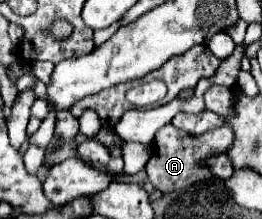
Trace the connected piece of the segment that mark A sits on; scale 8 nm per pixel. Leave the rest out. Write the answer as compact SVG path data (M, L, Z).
M164 125L158 131L156 141L152 143L152 155L154 157L150 157L150 161L146 165L148 179L162 193L164 191L174 191L174 189L184 189L184 187L192 185L196 181L210 179L212 171L208 169L206 161L210 157L226 153L232 147L232 143L234 143L234 131L228 125L222 125L220 129L214 129L214 131L206 131L198 137L188 135L180 129L174 129L174 125Z

